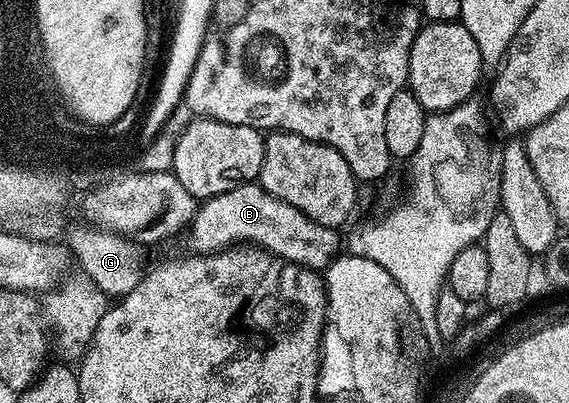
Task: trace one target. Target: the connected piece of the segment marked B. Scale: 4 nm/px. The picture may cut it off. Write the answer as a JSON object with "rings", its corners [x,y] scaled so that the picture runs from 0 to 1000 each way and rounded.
{"rings":[[[434,452],[431,462],[364,494],[334,563],[337,600],[344,608],[339,613],[346,623],[371,625],[406,605],[441,605],[501,650],[557,675],[575,672],[599,638],[598,578],[592,563],[559,556],[545,546],[545,536],[524,526],[524,516],[475,486],[450,452]]]}

